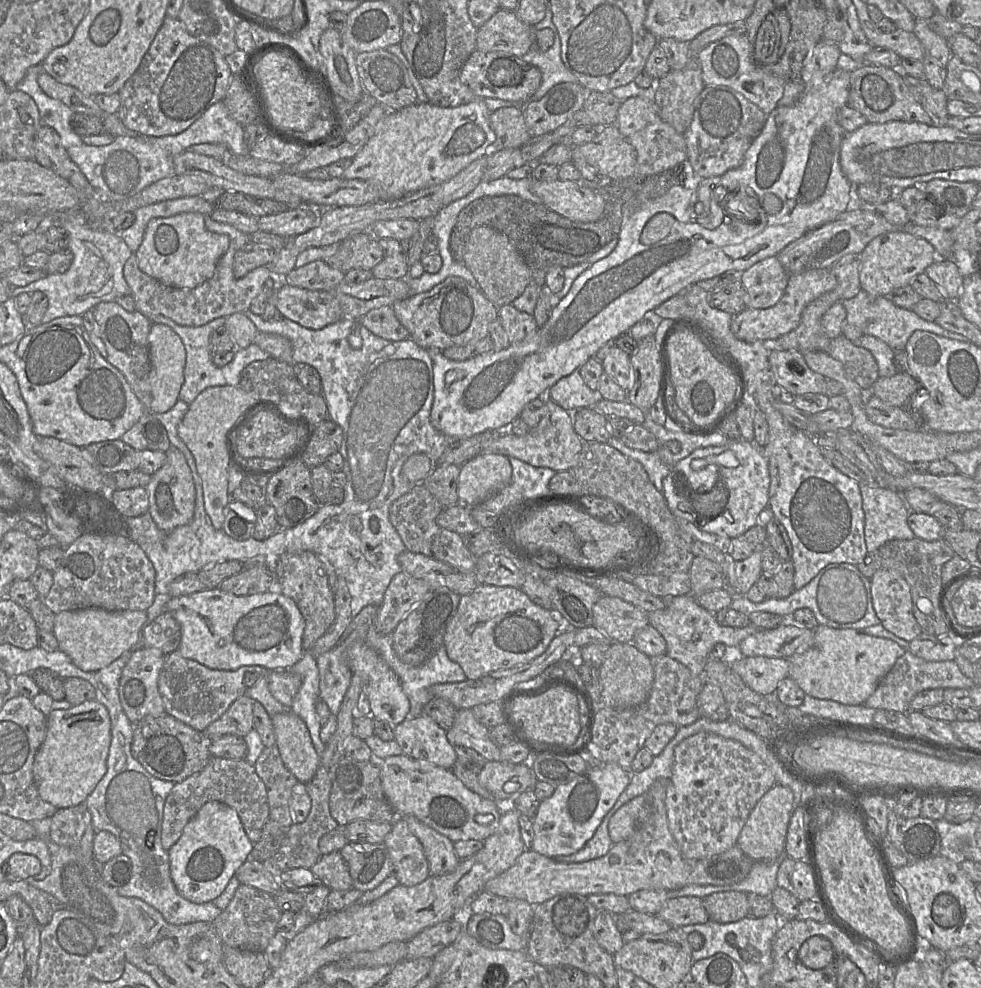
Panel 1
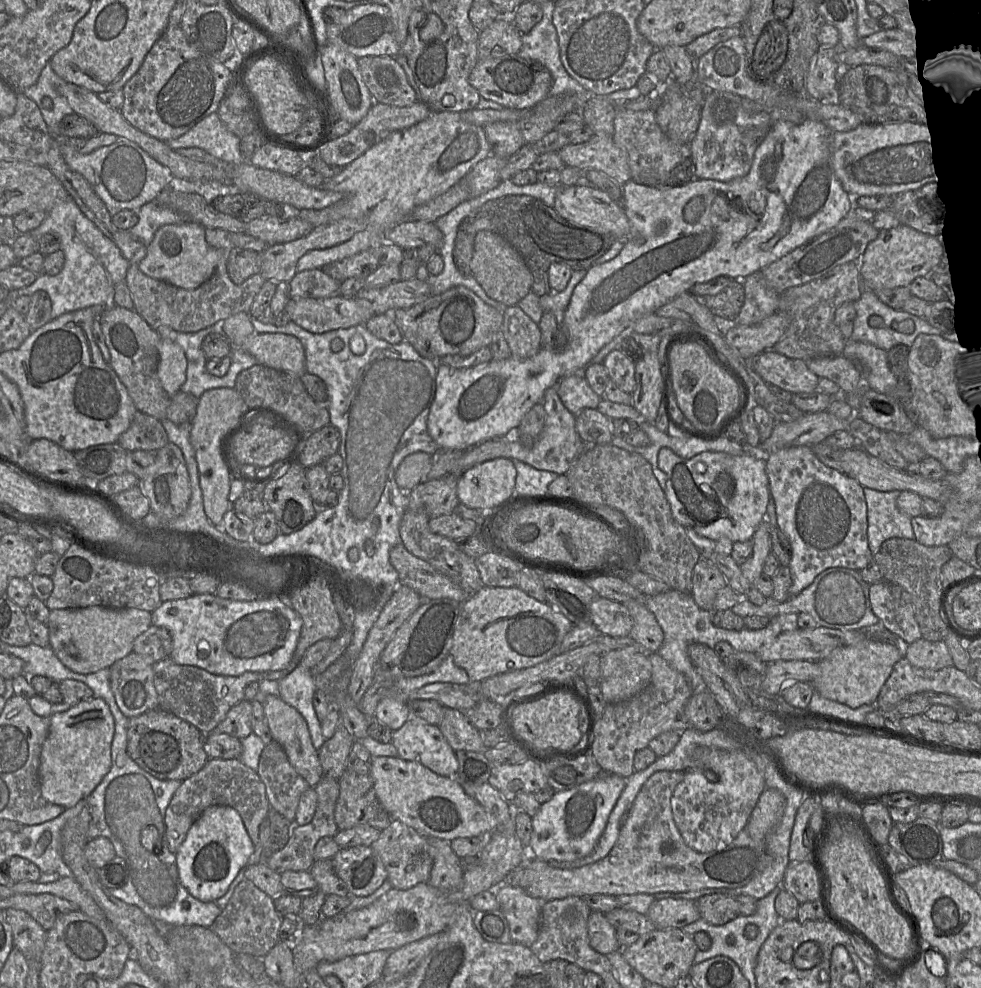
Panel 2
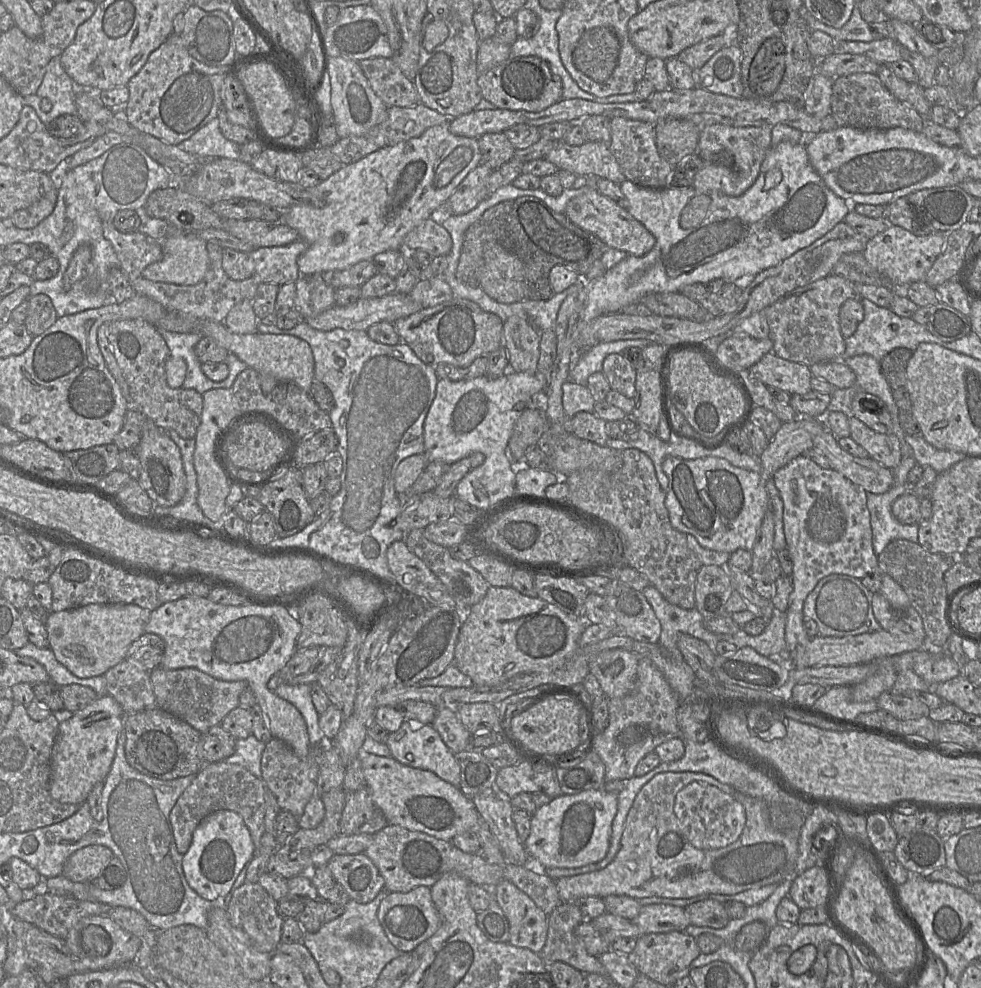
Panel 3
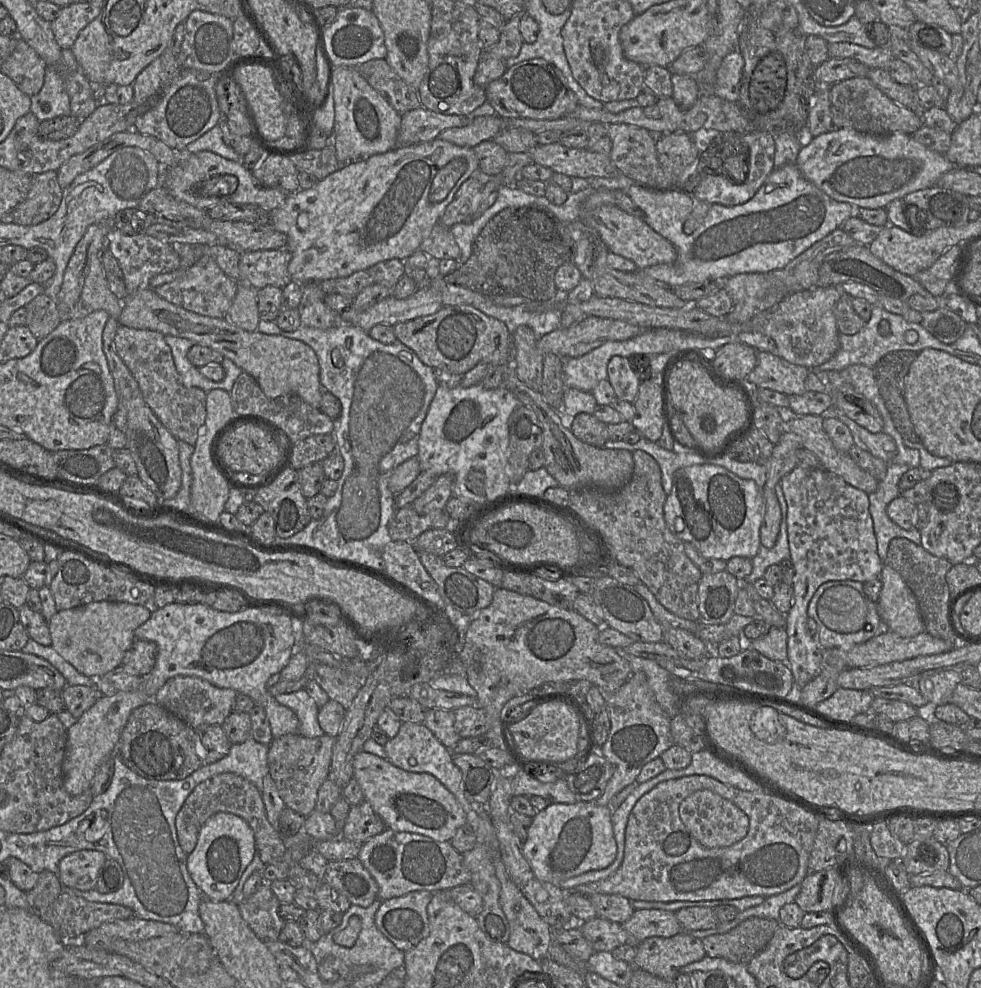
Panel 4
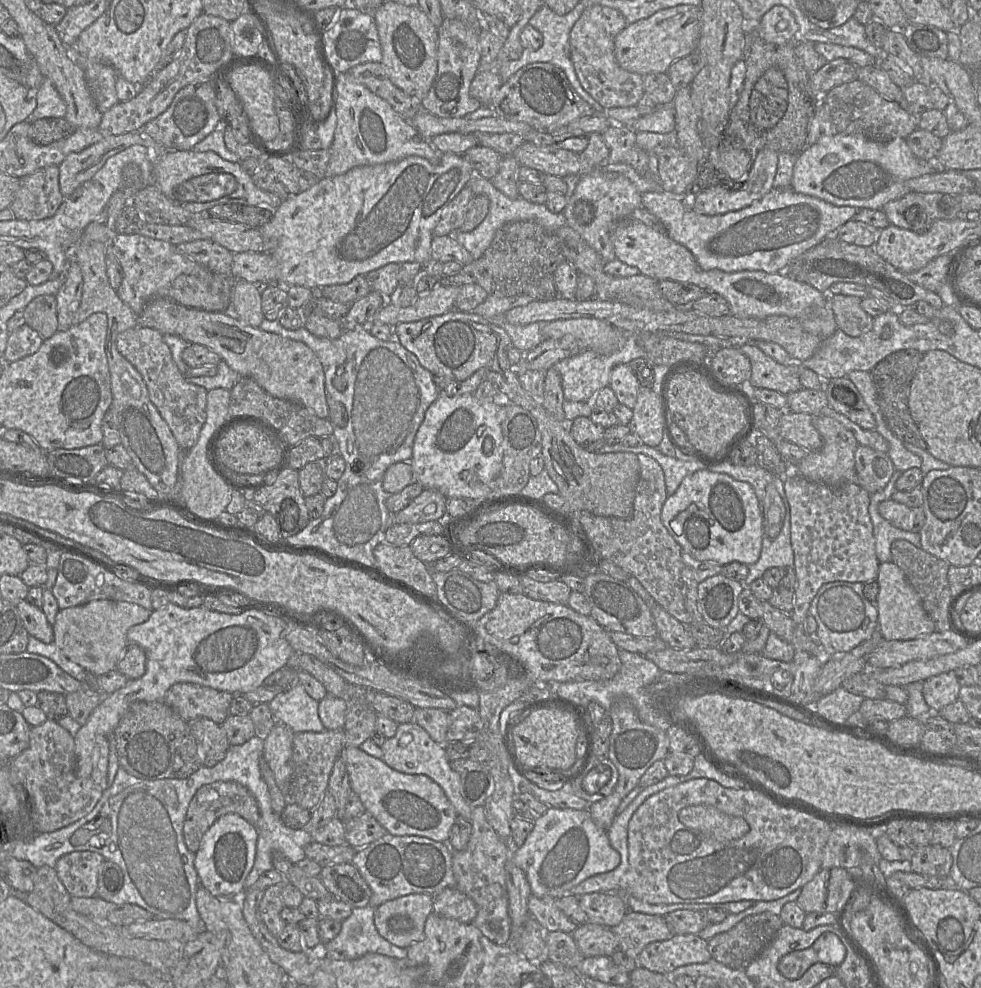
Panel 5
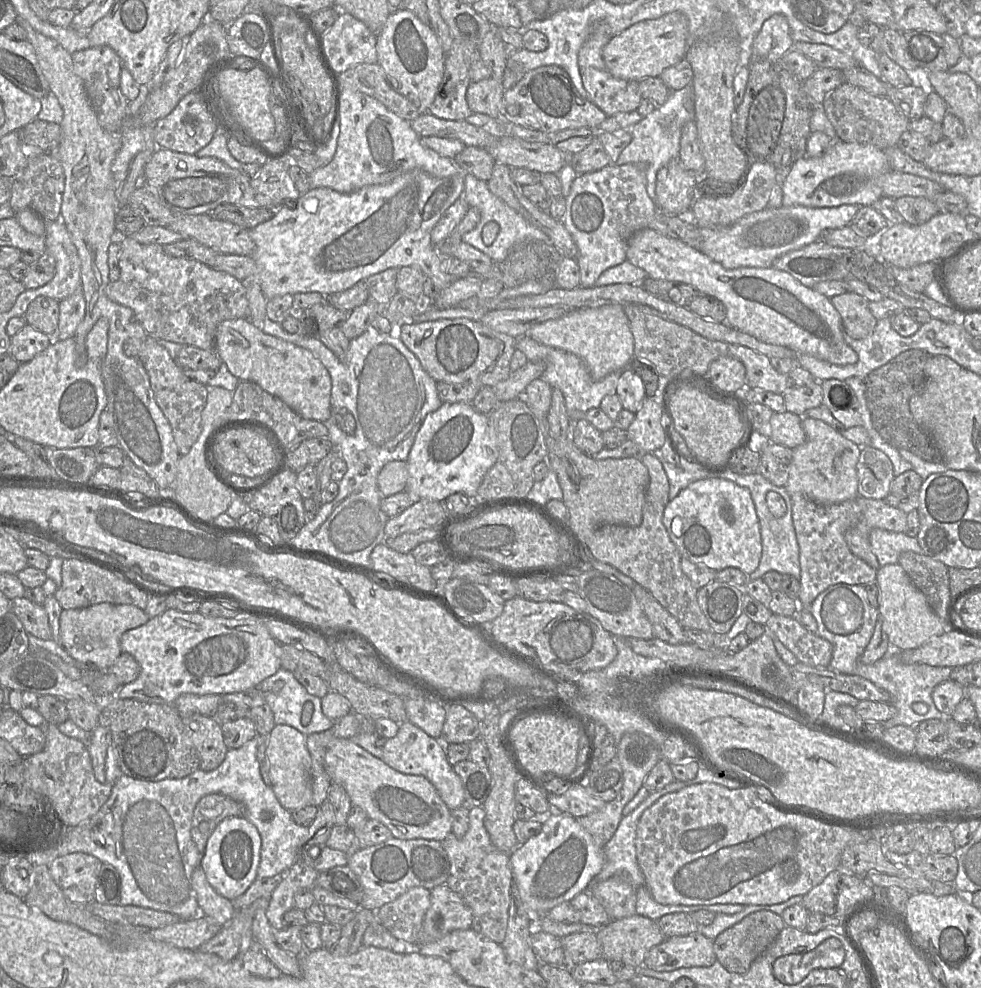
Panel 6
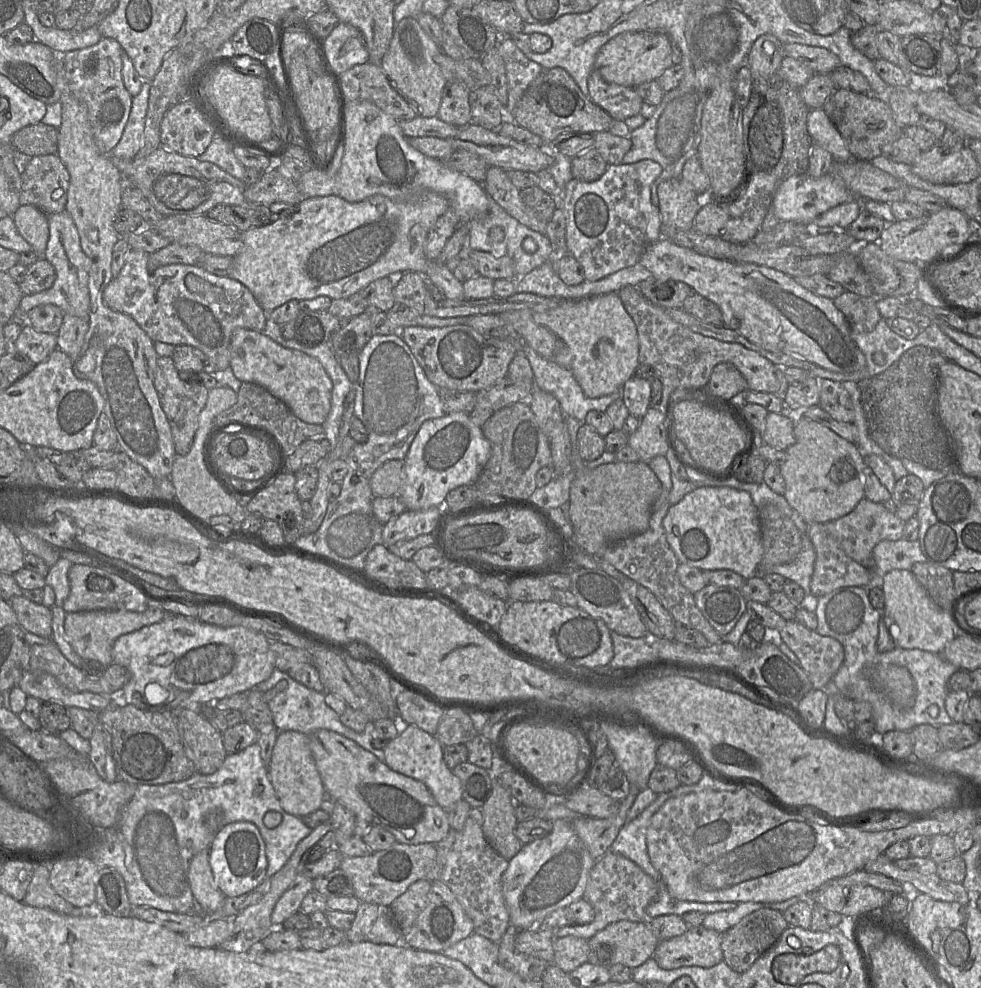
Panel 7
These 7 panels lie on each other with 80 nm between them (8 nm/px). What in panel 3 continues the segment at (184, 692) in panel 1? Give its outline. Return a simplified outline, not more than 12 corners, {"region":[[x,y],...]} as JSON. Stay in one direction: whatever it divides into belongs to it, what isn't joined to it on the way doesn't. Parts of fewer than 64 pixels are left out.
{"region":[[195,668],[150,672],[156,706],[203,734],[245,681]]}

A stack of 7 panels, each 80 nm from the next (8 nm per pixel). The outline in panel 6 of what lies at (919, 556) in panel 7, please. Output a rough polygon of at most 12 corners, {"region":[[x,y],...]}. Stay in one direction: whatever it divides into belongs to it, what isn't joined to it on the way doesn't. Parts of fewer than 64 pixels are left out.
{"region":[[874,528],[869,540],[880,566],[904,551],[922,553],[917,537]]}

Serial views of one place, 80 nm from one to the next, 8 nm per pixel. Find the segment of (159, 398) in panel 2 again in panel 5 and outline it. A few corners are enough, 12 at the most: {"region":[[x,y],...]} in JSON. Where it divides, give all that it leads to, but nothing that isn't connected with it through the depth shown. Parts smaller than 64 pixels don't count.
{"region":[[121,332],[141,374],[181,450],[196,444],[208,391],[179,371],[161,332]]}

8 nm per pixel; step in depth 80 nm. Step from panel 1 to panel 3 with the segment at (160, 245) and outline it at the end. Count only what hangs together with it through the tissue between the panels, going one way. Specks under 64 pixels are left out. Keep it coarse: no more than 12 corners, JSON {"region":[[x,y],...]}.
{"region":[[192,233],[167,235],[163,257],[144,278],[196,285],[206,275],[207,242]]}

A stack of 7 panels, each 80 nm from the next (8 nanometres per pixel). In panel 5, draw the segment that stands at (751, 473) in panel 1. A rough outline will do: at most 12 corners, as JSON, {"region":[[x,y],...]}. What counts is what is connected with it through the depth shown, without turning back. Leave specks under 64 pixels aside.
{"region":[[699,469],[663,504],[684,552],[757,562],[763,516],[753,487]]}

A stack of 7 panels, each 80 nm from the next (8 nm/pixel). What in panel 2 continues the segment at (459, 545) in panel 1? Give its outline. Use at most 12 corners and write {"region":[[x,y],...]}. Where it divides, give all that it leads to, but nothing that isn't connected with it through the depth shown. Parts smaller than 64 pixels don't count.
{"region":[[407,509],[403,545],[469,596],[484,586],[475,559]]}

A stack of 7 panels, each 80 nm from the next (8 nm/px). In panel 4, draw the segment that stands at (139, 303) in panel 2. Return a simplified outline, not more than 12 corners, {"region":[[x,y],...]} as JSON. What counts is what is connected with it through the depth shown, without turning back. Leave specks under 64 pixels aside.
{"region":[[204,255],[155,287],[166,301],[226,318],[240,283]]}

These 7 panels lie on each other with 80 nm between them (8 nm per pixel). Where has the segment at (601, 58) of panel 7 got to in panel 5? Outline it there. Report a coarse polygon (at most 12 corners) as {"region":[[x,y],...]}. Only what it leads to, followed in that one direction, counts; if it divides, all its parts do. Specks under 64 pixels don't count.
{"region":[[701,6],[659,10],[614,40],[621,68],[666,72],[697,48]]}

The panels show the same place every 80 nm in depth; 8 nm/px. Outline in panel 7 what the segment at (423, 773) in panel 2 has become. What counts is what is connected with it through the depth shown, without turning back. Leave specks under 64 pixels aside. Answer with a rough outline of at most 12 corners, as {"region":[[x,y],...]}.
{"region":[[330,730],[309,735],[326,795],[396,842],[451,827],[422,782]]}

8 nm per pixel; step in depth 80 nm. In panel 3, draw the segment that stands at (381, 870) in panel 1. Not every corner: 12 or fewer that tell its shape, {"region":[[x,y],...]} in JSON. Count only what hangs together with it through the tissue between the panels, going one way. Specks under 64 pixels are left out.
{"region":[[365,853],[335,854],[327,866],[350,898],[385,888]]}

